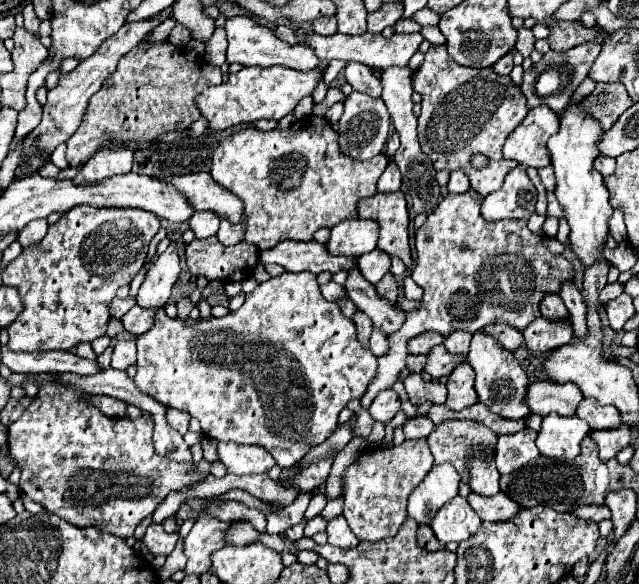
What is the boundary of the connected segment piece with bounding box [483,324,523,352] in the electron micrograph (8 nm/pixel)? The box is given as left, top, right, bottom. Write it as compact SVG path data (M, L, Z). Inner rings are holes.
M493 324L493 326L485 326L483 332L495 336L507 350L515 352L521 344L523 344L523 334L517 328L509 328L509 324Z

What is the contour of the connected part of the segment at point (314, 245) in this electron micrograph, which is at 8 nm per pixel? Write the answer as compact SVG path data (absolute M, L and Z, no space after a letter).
M281 242L271 250L261 252L261 262L271 262L283 266L287 272L339 272L349 270L355 266L355 258L345 256L329 256L325 250L325 244L319 242Z

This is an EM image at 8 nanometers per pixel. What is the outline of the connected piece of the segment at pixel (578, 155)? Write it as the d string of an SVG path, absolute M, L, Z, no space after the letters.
M571 102L559 114L559 132L547 140L547 148L551 152L551 164L555 168L557 178L557 200L565 208L567 222L571 226L571 246L581 264L587 268L595 260L603 258L601 246L605 244L605 236L609 232L609 216L613 206L609 204L609 192L603 184L603 176L593 168L593 160L599 156L599 140L603 136L601 124L593 120L583 108L581 102Z

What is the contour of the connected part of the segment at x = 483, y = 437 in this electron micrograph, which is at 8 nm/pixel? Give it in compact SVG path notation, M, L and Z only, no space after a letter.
M447 420L439 424L427 440L435 464L451 462L461 474L463 482L469 482L469 472L465 462L467 448L493 446L497 442L497 434L493 434L489 428L473 420Z

